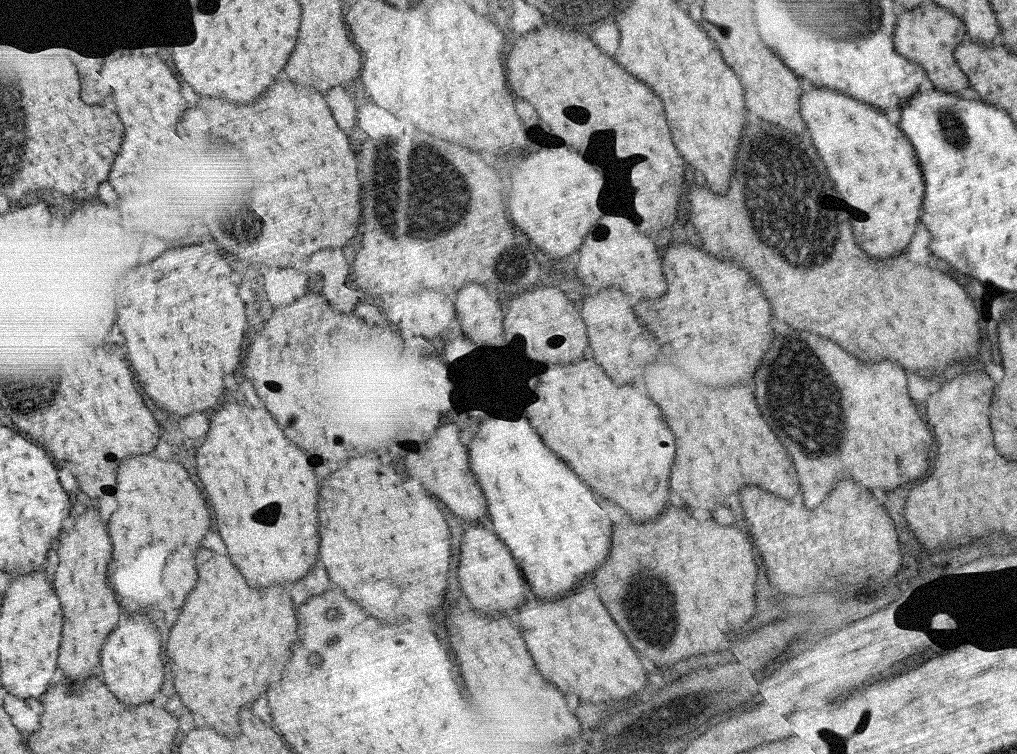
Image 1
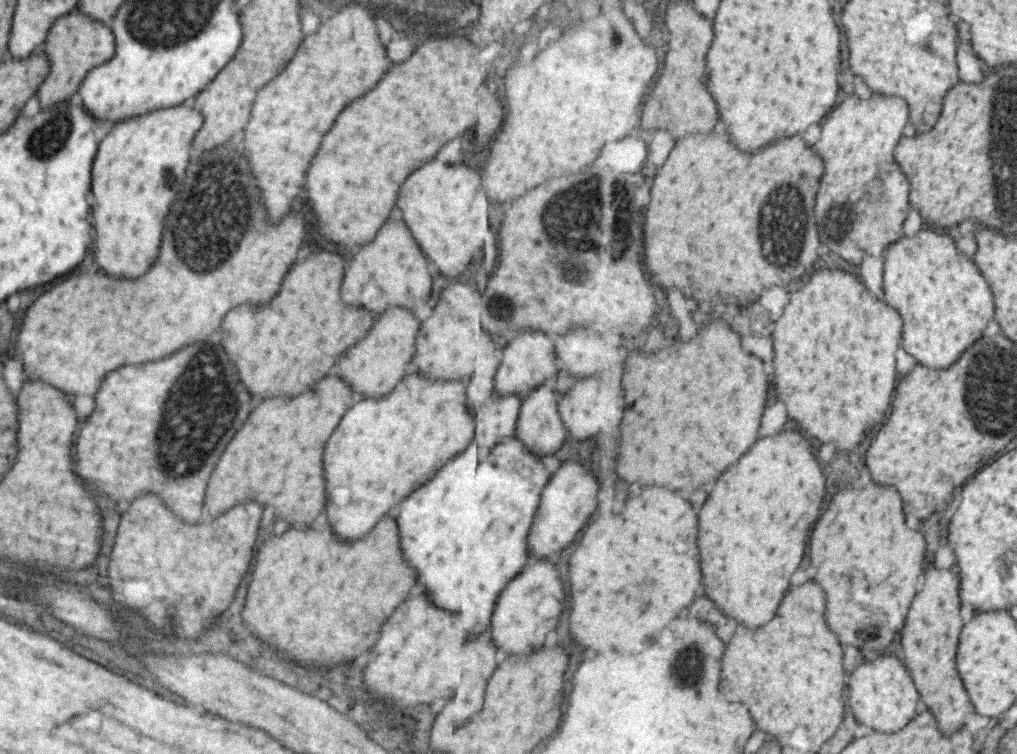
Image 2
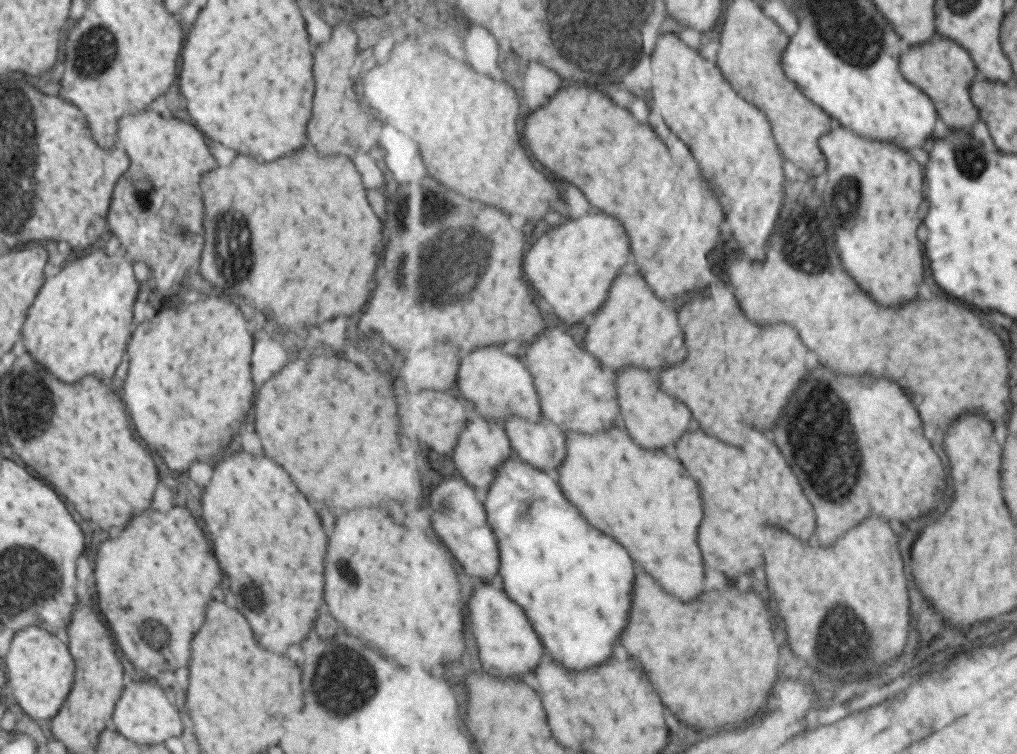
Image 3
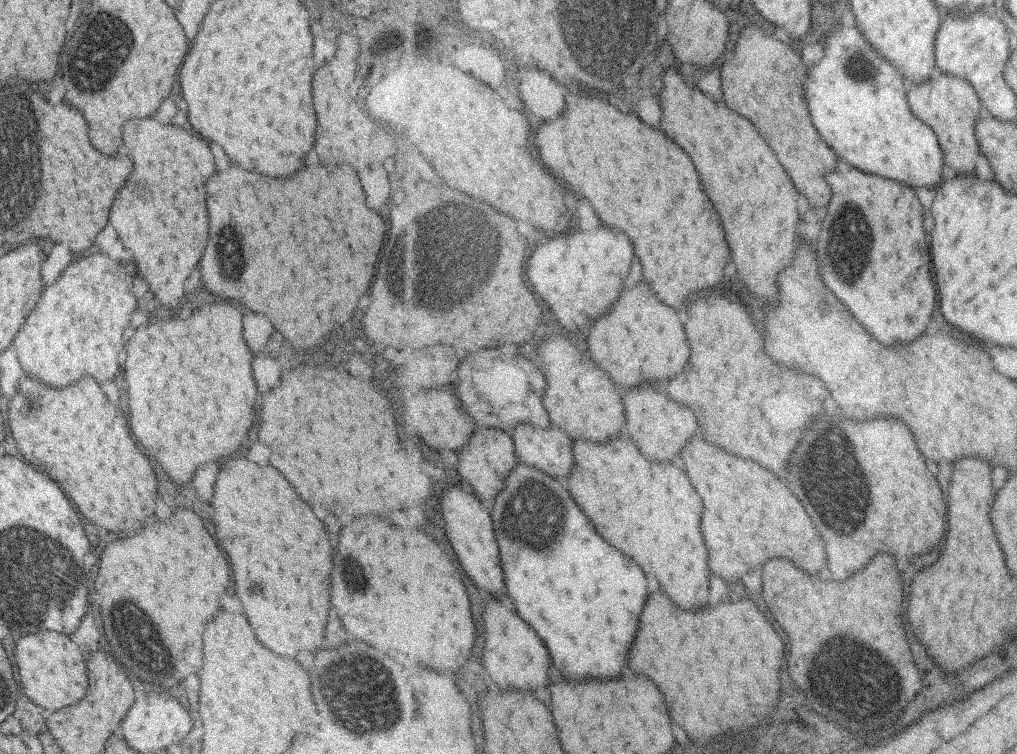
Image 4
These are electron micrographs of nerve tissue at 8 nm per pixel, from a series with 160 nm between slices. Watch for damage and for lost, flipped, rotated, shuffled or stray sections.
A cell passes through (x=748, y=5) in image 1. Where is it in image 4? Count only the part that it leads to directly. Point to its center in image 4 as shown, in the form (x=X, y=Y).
(x=765, y=81)

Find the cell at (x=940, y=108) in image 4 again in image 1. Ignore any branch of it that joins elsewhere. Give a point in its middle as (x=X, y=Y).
(x=930, y=36)

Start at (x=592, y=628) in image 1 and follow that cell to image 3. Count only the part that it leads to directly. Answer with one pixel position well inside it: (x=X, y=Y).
(x=626, y=721)

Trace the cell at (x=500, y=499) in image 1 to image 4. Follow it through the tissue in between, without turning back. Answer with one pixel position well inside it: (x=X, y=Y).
(x=585, y=596)

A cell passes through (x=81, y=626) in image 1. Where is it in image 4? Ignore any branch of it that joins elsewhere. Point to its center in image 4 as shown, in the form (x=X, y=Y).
(x=80, y=730)

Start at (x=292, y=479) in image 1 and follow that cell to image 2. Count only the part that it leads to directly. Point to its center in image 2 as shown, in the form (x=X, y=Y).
(x=753, y=534)

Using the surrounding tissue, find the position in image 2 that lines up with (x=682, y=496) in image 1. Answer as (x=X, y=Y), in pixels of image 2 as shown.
(x=327, y=487)

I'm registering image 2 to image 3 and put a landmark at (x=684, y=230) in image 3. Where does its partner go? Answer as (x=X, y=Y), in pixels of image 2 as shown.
(x=335, y=200)

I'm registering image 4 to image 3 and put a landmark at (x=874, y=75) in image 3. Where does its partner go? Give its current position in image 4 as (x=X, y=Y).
(x=877, y=89)

